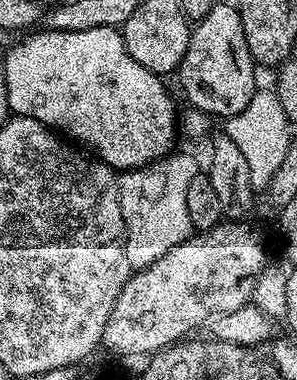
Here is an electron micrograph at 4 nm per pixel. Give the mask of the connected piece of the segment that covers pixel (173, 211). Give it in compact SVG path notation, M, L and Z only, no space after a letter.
M170 152L142 169L130 169L120 174L117 186L130 270L145 269L157 259L163 259L171 247L183 243L194 232L191 215L187 215L187 187L191 179L199 176L199 169L191 154L177 152Z

